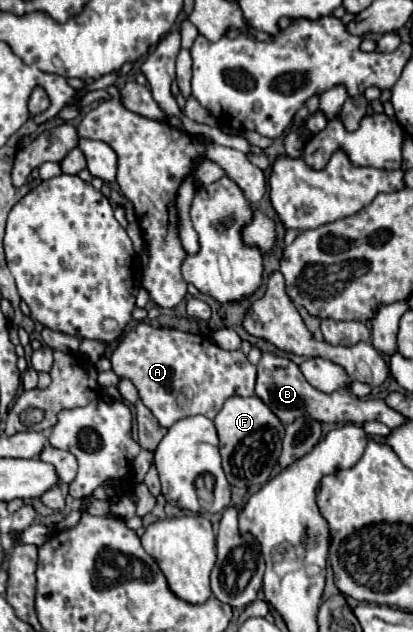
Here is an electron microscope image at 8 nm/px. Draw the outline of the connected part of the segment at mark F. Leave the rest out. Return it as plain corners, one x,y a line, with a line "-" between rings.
231,397
225,401
223,409
213,419
217,437
219,437
219,453
223,459
223,471
227,475
229,485
233,487
255,487
265,485
271,479
271,471
277,465
279,453
281,453
281,439
285,433
285,425
271,413
271,409
259,399
259,397

